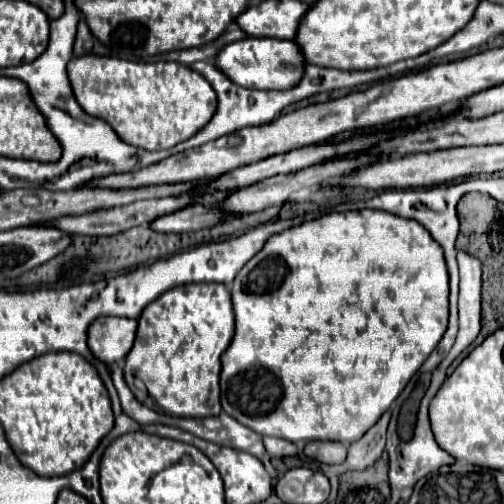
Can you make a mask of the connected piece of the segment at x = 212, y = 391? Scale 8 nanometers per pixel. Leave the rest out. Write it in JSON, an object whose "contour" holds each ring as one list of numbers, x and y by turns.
{"contour":[[224,284,176,286,146,306,138,320,138,334,128,362,146,384,158,412,204,418,222,410,220,356,234,338,234,326,232,296]]}

